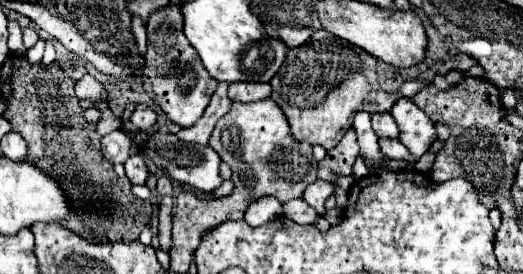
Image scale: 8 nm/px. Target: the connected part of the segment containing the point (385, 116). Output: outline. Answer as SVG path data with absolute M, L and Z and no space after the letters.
M374 113L372 127L374 127L376 135L384 137L384 139L398 139L398 135L400 135L400 129L390 113Z

